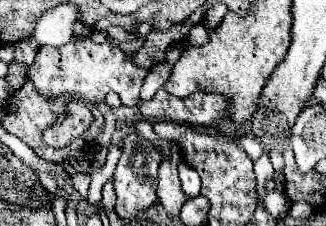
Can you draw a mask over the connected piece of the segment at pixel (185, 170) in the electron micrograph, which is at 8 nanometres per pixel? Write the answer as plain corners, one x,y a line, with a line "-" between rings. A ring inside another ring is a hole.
186,162
178,164
178,174
180,174
180,182
182,182
182,192
188,198
194,198
200,194
200,176
194,168
190,168

